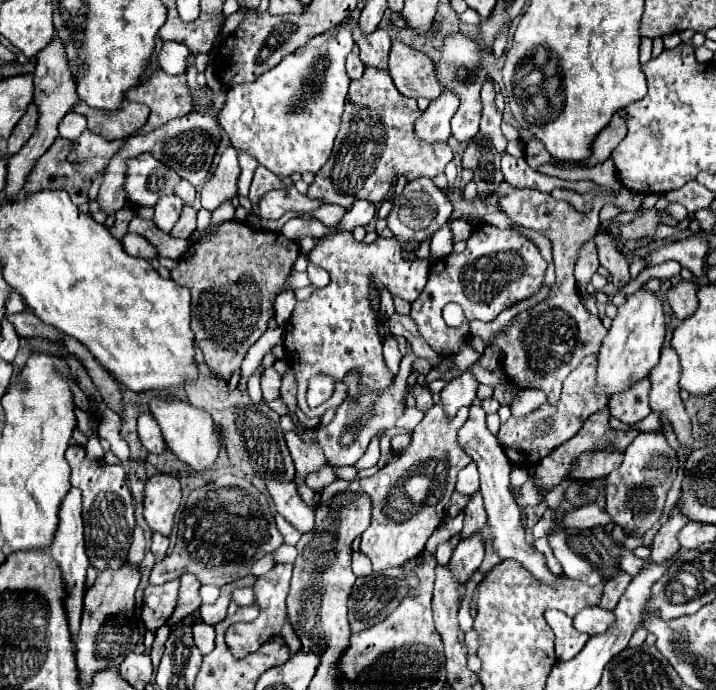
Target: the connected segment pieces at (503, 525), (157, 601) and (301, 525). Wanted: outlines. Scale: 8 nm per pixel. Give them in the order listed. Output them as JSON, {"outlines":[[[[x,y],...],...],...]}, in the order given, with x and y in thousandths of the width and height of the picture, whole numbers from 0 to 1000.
{"outlines":[[[[658,588],[655,597],[655,609],[647,614],[647,620],[641,623],[641,643],[644,649],[666,670],[669,675],[669,690],[672,690],[672,716],[675,716],[675,728],[677,728],[677,742],[680,742],[680,757],[686,762],[686,791],[689,797],[700,806],[700,809],[716,809],[722,814],[728,814],[733,823],[742,826],[742,832],[747,838],[764,841],[764,843],[775,843],[784,835],[772,835],[770,829],[764,829],[764,820],[758,820],[758,806],[753,806],[753,800],[747,800],[742,794],[742,788],[733,786],[733,768],[728,762],[728,739],[719,730],[714,713],[711,713],[711,684],[714,684],[714,672],[703,655],[703,649],[697,649],[697,641],[691,638],[691,632],[683,626],[680,614],[677,614],[677,597],[675,591]]],[[[250,838],[236,841],[225,849],[205,849],[203,867],[200,867],[200,884],[197,899],[205,913],[219,913],[222,907],[233,904],[239,890],[247,881],[247,864],[250,864]]],[[[373,696],[373,710],[384,728],[387,742],[420,774],[429,774],[440,765],[440,739],[432,736],[420,719],[415,716],[415,707],[409,699],[387,699]]]]}

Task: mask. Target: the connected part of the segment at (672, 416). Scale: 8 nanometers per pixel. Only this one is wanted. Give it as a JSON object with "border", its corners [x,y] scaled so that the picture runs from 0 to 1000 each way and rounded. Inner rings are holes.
{"border":[[[926,501],[923,525],[909,536],[909,545],[906,545],[909,591],[932,603],[932,609],[940,614],[940,623],[948,641],[959,649],[959,655],[965,655],[965,643],[968,643],[965,620],[968,617],[948,577],[948,545],[951,545],[951,528],[948,528],[946,510],[934,501]]]}

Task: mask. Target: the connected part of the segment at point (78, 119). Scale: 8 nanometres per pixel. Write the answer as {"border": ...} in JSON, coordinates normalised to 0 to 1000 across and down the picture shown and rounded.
{"border":[[[94,162],[91,171],[82,177],[82,197],[94,203],[105,203],[122,186],[122,174],[113,165]]]}

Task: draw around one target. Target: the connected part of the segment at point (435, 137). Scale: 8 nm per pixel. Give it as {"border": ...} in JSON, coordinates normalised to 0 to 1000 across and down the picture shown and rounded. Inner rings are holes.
{"border":[[[619,130],[619,136],[599,151],[599,157],[580,177],[580,197],[596,209],[624,206],[630,197],[627,174],[641,157],[641,142],[630,130]]]}

